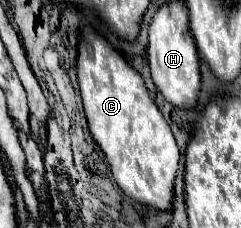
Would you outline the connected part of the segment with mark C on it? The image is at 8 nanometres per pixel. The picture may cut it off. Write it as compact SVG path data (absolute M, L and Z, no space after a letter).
M87 27L79 37L79 55L77 55L77 77L79 77L79 91L83 97L83 109L89 123L89 131L95 143L105 153L113 179L123 189L123 193L139 203L145 203L155 209L169 209L173 199L173 179L179 167L179 147L175 143L173 131L165 121L163 113L155 105L145 87L145 81L139 71L135 71L129 61L93 27Z

